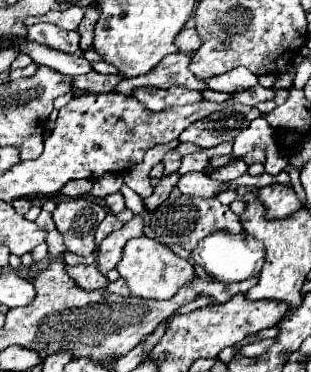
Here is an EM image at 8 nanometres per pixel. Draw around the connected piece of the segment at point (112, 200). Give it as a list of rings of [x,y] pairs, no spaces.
[[[120,192],[110,194],[110,196],[106,196],[104,200],[106,200],[108,208],[110,208],[110,214],[114,214],[114,216],[118,216],[118,214],[126,208],[126,206],[124,206],[124,198],[122,198],[122,194],[120,194]]]

